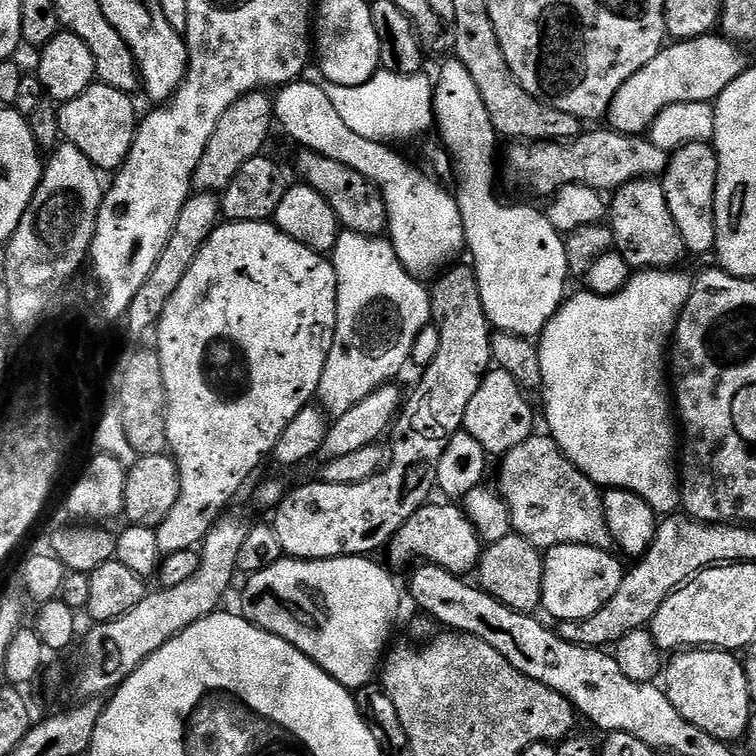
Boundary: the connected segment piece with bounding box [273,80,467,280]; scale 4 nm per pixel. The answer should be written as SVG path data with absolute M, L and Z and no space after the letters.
M307 80L292 81L283 85L275 95L273 101L274 118L283 130L305 151L322 154L331 158L334 162L341 162L344 166L350 166L358 170L363 177L383 194L387 206L388 238L392 242L392 248L398 254L403 268L416 279L424 280L426 276L433 277L451 267L462 252L465 251L465 227L462 226L461 211L458 208L455 195L448 189L444 190L433 177L424 176L423 172L412 166L402 155L392 150L391 145L374 139L363 138L356 134L346 122L339 117L338 110L330 103L330 98L321 87L314 86Z

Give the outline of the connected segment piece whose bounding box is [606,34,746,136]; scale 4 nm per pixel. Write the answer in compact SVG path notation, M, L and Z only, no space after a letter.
M723 34L678 40L661 48L638 74L630 74L622 82L622 90L614 94L608 107L607 127L613 132L639 136L647 133L658 114L675 104L712 104L744 73L745 49Z

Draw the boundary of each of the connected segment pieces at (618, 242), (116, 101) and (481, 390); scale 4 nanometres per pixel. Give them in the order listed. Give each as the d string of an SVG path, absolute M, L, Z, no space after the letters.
M659 179L635 180L626 186L616 189L610 200L610 227L614 251L622 254L633 270L651 270L662 268L675 269L686 257L686 249L682 242L682 234L678 234L678 226L674 226L674 218L670 215L670 205L666 202L666 190Z
M93 82L89 88L82 90L82 94L78 94L78 98L70 98L59 105L61 137L82 150L82 154L86 154L86 158L90 158L92 165L100 169L101 173L115 173L130 154L136 137L138 115L132 99L129 93L114 90L114 86Z
M489 370L484 376L482 386L478 386L478 391L472 395L466 406L463 431L468 432L470 438L474 438L474 442L478 442L478 446L482 446L482 450L487 452L489 457L503 457L504 453L514 450L514 446L522 446L522 442L526 442L534 435L532 404L527 399L531 400L520 384L514 382L514 378L510 378L510 374L499 370Z

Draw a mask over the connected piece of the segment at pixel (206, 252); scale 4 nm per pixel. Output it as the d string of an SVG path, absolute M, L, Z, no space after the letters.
M231 222L221 223L212 231L210 238L200 247L199 254L194 258L190 270L186 270L186 278L178 285L178 290L166 302L166 310L162 314L158 327L155 329L154 347L160 354L162 362L162 382L166 390L168 413L166 414L166 430L168 431L168 447L170 455L176 461L176 469L180 472L180 493L178 502L174 502L174 510L166 514L158 534L158 546L164 556L176 551L195 549L203 545L208 531L216 521L225 515L228 503L240 492L240 487L256 472L256 467L272 455L272 448L282 438L282 430L290 426L290 418L298 414L298 410L309 407L313 403L320 387L320 379L326 366L328 348L332 345L332 336L336 333L336 299L338 298L338 278L336 267L327 255L302 246L302 242L294 242L272 222Z

